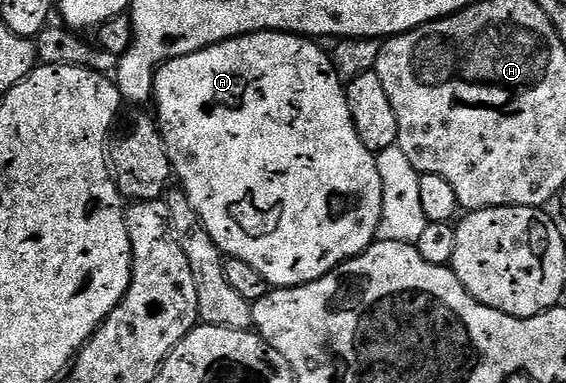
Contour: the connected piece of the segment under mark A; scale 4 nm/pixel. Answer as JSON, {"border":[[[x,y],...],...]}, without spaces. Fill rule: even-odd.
{"border":[[[257,31],[225,39],[184,57],[167,59],[154,73],[152,103],[158,106],[156,122],[168,149],[177,182],[185,191],[188,201],[192,201],[192,209],[196,209],[204,229],[208,229],[212,241],[216,241],[223,256],[248,261],[248,265],[252,265],[252,269],[256,269],[256,273],[260,273],[260,277],[264,277],[271,288],[299,287],[324,277],[375,242],[378,227],[384,222],[380,169],[376,169],[375,152],[368,150],[364,141],[360,141],[352,113],[348,113],[346,88],[329,54],[325,50],[322,52],[314,43],[317,42],[313,38],[291,35],[289,31]]]}

